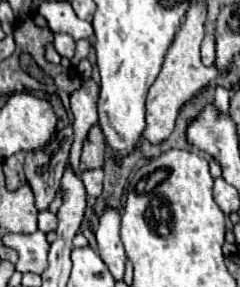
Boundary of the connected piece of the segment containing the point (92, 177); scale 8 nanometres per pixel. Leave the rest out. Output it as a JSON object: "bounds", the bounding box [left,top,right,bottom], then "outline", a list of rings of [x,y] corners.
{"bounds":[81,170,103,196],"outline":[[[85,170],[81,174],[81,180],[85,184],[85,190],[89,196],[101,194],[101,182],[103,182],[103,170]]]}

